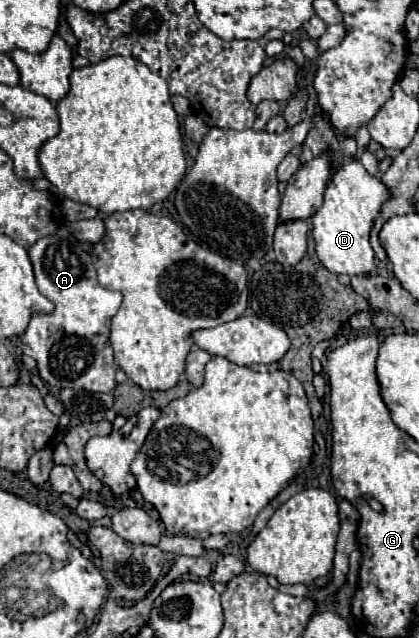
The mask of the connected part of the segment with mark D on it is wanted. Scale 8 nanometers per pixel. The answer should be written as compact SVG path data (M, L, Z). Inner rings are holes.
M343 159L325 191L323 205L311 215L311 237L321 265L333 273L365 275L375 271L375 255L369 245L369 229L381 203L385 201L385 187L381 181L365 171L359 159Z

